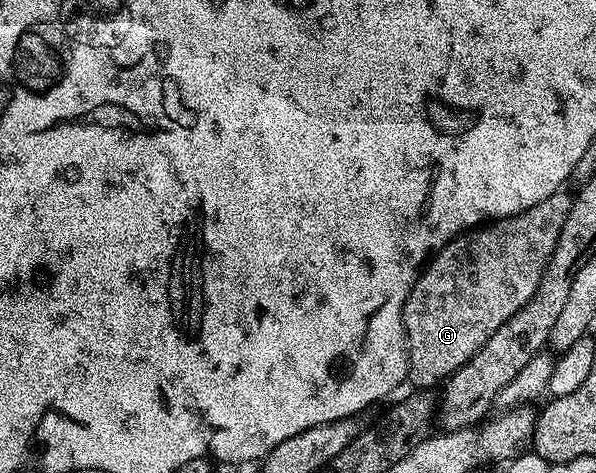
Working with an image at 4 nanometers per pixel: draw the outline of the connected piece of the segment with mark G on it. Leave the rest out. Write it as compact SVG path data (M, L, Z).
M565 189L558 190L548 196L548 200L540 200L540 204L532 204L532 208L524 212L465 231L427 261L402 309L402 329L406 331L406 376L409 385L414 385L411 387L434 388L437 382L438 385L445 383L490 339L500 324L512 320L512 316L536 296L536 288L540 288L548 260L560 240L564 220L568 220L572 198L566 193Z

